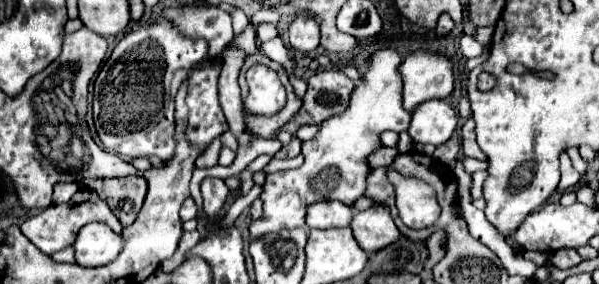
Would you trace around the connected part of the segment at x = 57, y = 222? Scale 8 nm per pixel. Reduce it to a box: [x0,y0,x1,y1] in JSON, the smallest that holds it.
[21,189,123,255]

